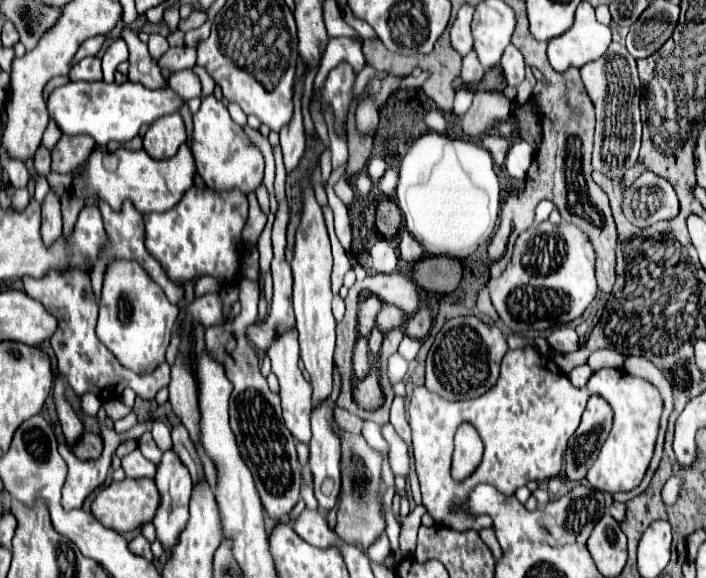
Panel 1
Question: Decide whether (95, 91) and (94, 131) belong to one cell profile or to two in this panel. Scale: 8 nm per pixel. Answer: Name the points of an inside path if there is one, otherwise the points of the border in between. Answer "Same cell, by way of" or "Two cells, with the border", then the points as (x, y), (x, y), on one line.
Same cell, by way of (101, 118)

